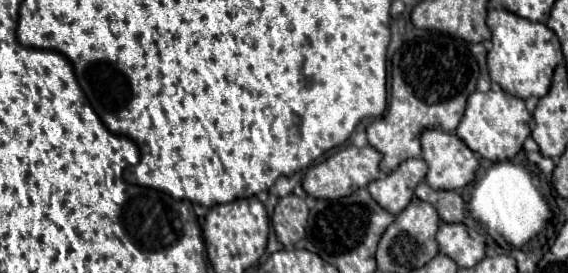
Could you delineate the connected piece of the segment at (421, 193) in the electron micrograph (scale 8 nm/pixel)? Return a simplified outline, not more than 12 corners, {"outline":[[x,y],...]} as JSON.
{"outline":[[419,183],[415,195],[435,205],[441,221],[463,223],[465,203],[457,191]]}

